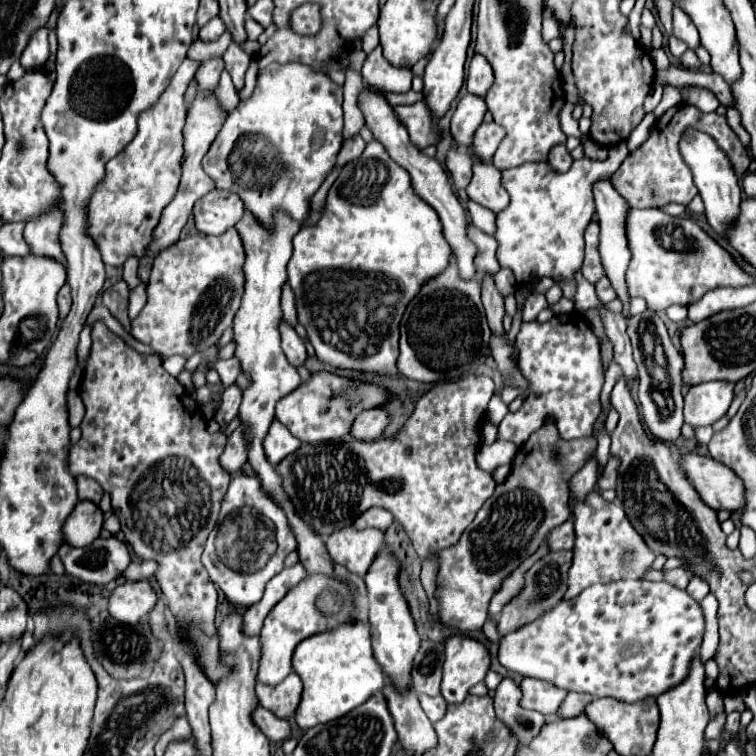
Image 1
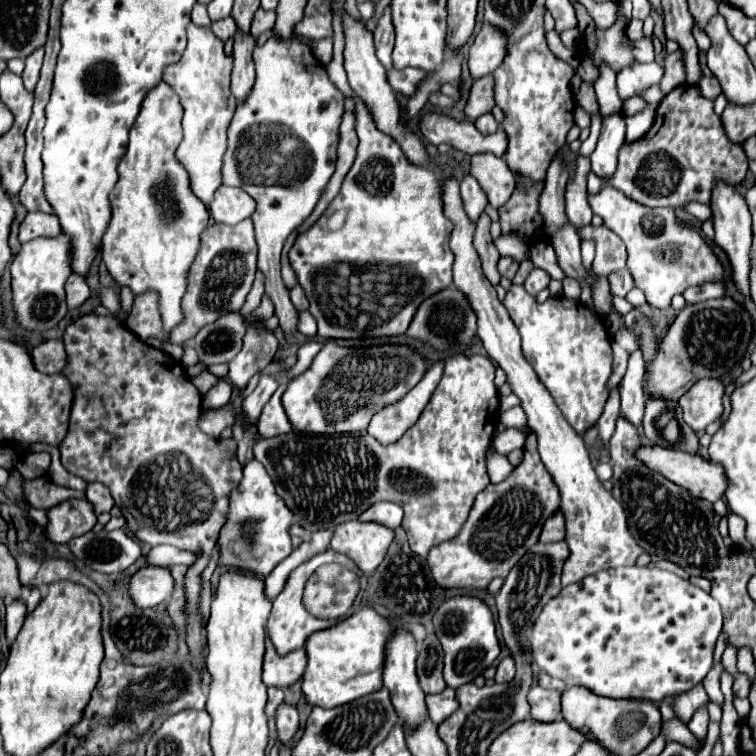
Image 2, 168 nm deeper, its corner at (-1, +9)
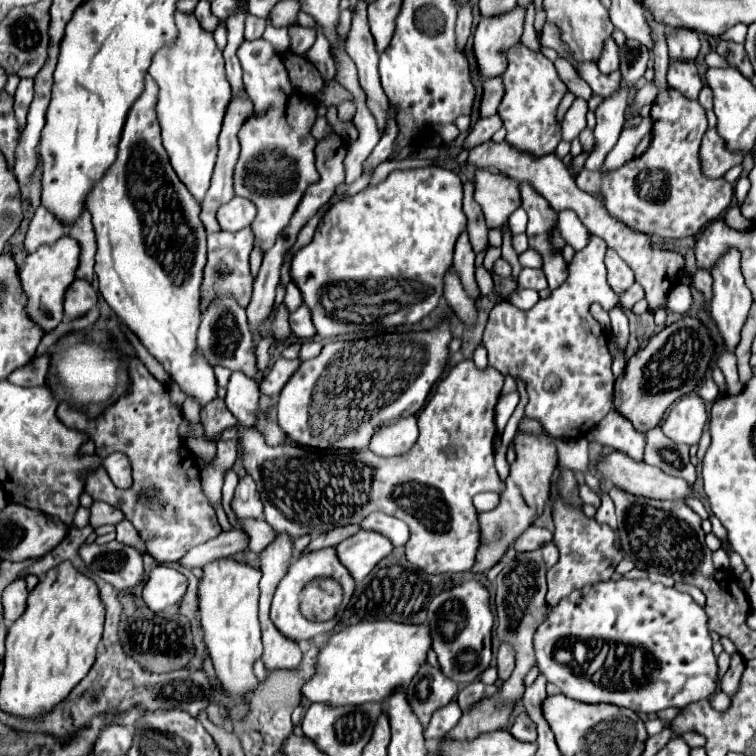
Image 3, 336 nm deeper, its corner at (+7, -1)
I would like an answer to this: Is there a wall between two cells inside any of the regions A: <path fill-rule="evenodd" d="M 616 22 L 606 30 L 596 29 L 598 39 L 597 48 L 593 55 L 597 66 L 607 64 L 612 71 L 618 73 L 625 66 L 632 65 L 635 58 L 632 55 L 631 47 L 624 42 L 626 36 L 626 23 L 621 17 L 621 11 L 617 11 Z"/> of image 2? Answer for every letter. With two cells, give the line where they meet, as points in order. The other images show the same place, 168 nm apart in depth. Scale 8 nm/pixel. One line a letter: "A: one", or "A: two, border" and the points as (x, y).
A: one

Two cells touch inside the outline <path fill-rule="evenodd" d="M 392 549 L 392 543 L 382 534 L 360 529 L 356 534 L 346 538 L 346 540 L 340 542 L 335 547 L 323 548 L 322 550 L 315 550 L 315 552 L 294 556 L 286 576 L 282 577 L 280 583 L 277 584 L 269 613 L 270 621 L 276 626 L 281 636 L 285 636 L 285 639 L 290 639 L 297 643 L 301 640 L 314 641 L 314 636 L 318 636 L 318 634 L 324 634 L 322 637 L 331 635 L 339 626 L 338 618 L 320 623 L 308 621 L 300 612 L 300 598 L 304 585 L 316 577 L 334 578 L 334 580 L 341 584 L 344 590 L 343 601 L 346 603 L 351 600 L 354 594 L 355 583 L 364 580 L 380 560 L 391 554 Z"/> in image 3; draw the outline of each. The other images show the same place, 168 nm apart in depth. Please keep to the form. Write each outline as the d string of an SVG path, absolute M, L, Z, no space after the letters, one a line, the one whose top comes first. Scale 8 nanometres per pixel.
M361 529L335 546L338 560L355 583L364 580L380 560L391 554L392 549L392 543L382 534Z
M335 547L323 548L322 550L315 550L315 552L307 552L307 554L294 556L286 576L282 577L280 583L277 584L269 613L270 621L276 626L280 635L285 636L285 639L290 639L297 643L301 640L314 641L314 636L324 634L322 637L326 637L331 635L331 633L338 628L338 618L324 623L308 621L299 610L301 592L302 589L304 589L304 585L316 577L330 577L337 580L344 590L344 603L350 601L354 594L355 580L352 578L350 572L344 568L343 564L340 563L340 560L338 560Z

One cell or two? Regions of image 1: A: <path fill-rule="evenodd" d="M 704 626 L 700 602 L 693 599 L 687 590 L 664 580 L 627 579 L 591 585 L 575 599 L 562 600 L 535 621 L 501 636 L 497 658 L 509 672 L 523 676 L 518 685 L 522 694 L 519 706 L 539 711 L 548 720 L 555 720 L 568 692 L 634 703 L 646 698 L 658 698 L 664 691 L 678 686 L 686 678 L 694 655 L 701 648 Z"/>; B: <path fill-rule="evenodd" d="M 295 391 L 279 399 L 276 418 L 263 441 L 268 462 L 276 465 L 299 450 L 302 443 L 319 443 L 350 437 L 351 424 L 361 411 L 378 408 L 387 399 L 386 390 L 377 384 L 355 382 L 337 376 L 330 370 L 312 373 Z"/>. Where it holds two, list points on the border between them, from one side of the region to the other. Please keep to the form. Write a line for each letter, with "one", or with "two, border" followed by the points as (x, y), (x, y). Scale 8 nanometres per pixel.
A: two, border (523, 676), (533, 676), (547, 680), (568, 691)
B: two, border (276, 417), (289, 431), (302, 442)

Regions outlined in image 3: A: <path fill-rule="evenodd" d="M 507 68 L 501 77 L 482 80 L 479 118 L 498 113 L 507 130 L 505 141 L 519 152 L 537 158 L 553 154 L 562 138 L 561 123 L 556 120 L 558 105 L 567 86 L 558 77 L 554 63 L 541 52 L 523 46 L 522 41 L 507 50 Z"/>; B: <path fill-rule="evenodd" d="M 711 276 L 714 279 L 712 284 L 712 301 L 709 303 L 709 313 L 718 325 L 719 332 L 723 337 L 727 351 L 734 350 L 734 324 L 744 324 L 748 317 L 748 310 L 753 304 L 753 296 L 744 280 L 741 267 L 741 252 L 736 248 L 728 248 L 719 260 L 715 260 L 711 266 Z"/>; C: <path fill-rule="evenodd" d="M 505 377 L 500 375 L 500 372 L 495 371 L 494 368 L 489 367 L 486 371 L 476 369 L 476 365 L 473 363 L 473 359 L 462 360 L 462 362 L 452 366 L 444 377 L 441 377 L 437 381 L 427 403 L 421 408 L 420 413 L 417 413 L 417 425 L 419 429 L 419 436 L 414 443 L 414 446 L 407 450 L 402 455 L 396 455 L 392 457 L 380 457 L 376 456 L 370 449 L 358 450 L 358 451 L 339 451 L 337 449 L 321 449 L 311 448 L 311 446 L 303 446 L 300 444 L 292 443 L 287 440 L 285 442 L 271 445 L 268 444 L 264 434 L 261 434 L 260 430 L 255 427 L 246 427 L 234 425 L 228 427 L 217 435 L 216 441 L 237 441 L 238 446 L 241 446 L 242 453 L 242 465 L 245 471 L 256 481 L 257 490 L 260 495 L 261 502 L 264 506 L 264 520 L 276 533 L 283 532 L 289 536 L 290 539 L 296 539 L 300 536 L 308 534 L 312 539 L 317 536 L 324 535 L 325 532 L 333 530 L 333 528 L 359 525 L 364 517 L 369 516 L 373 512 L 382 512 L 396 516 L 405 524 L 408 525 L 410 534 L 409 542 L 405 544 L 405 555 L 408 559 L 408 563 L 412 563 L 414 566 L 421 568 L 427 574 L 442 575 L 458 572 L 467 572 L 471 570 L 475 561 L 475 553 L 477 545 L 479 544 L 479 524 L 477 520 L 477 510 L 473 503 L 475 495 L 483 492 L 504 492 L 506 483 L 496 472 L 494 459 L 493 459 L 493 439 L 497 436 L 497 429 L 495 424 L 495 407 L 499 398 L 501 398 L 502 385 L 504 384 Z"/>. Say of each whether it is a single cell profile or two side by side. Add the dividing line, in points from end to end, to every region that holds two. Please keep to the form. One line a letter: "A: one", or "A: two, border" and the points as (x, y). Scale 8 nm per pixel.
A: two, border (501, 77), (503, 95), (496, 110), (497, 112)
B: one
C: one

